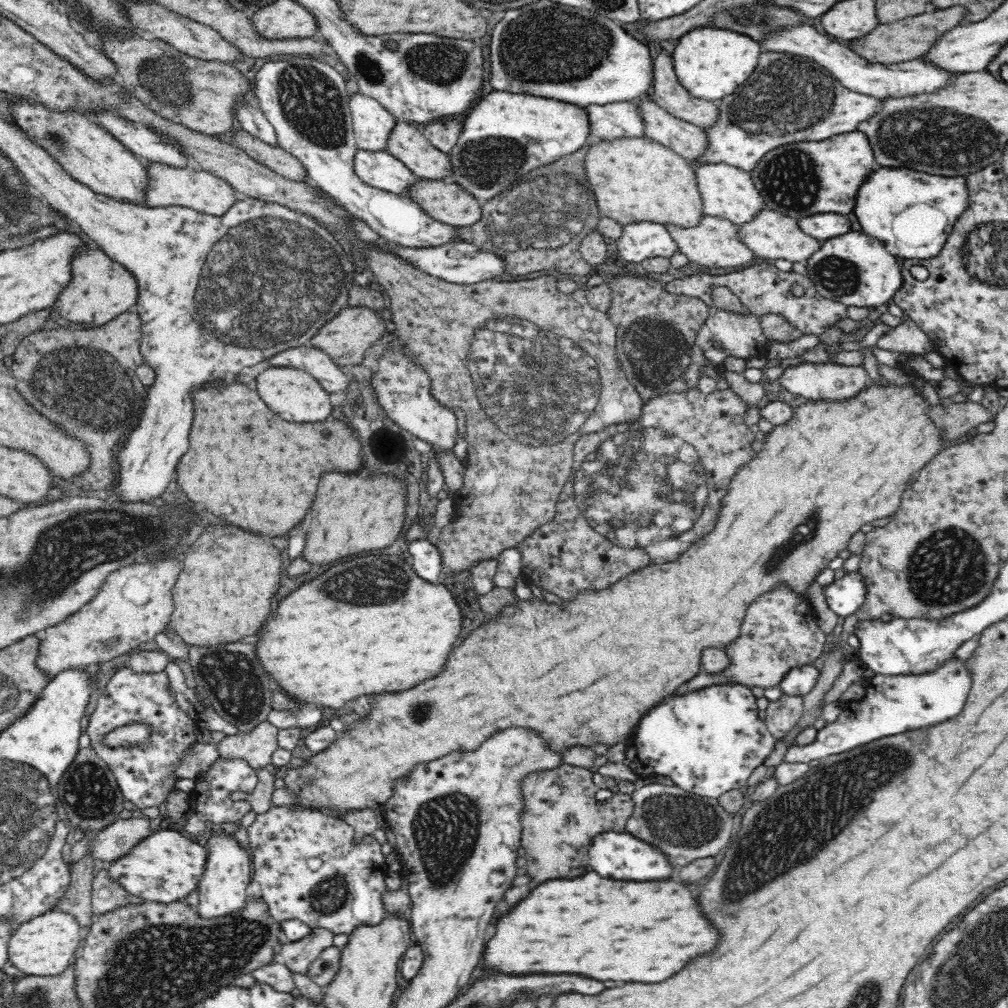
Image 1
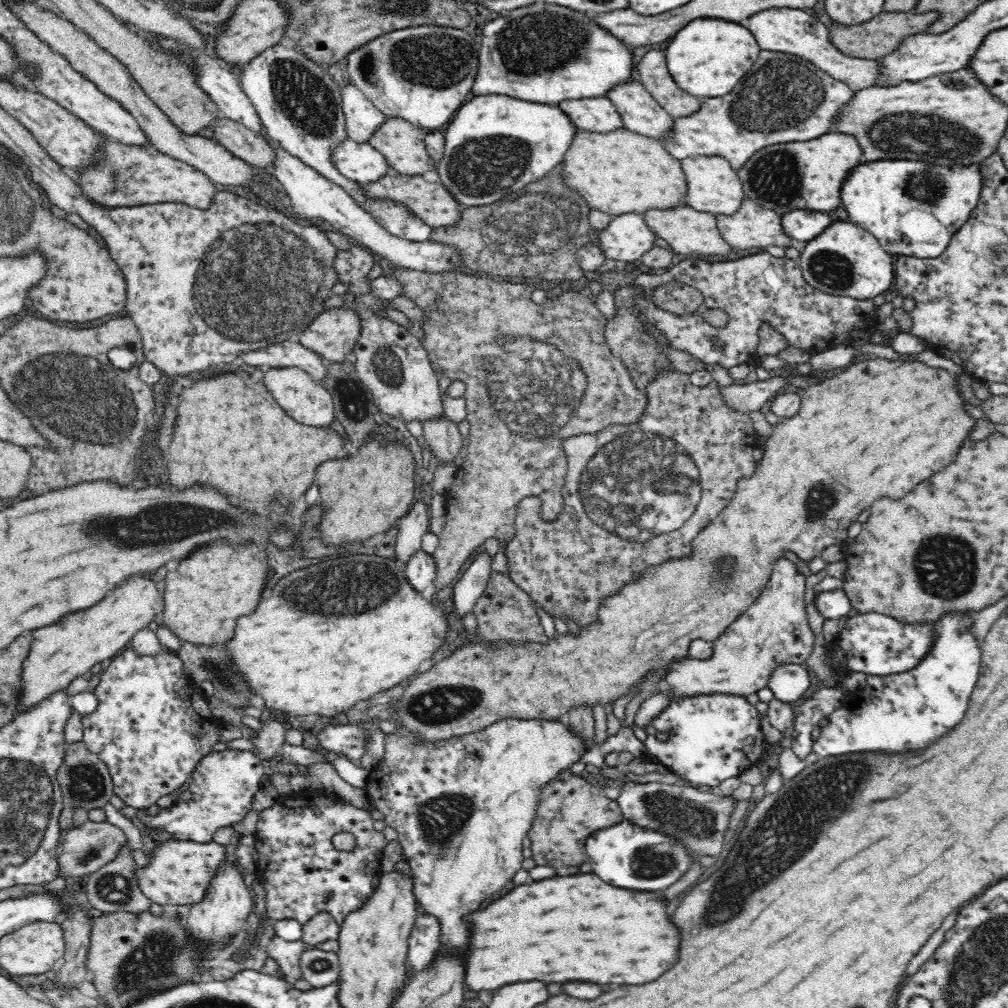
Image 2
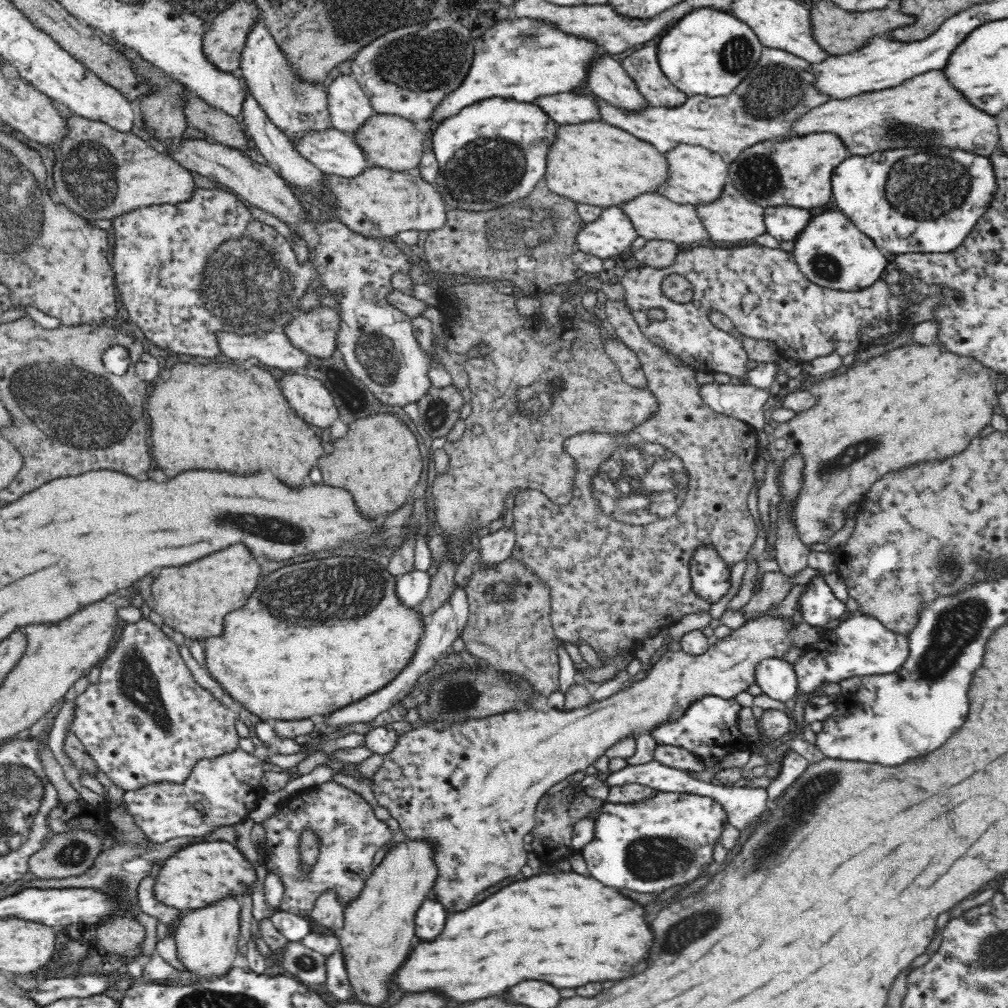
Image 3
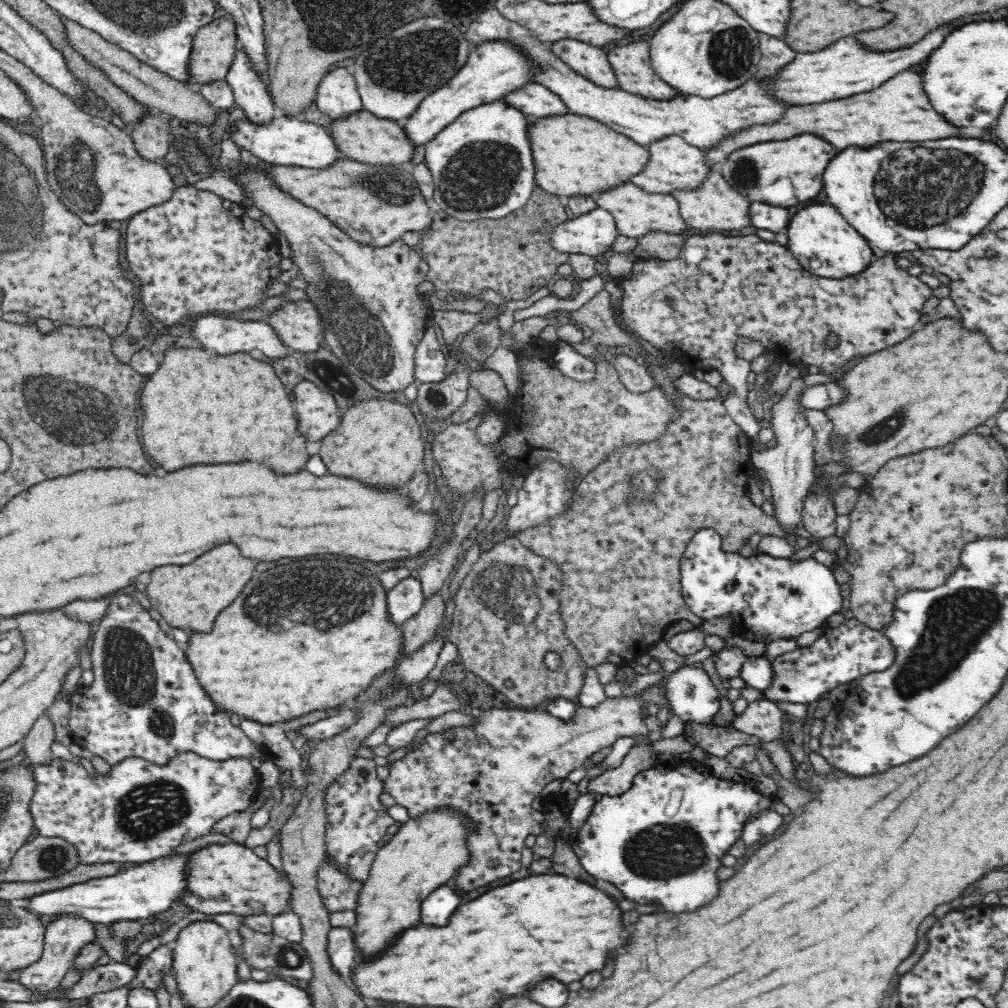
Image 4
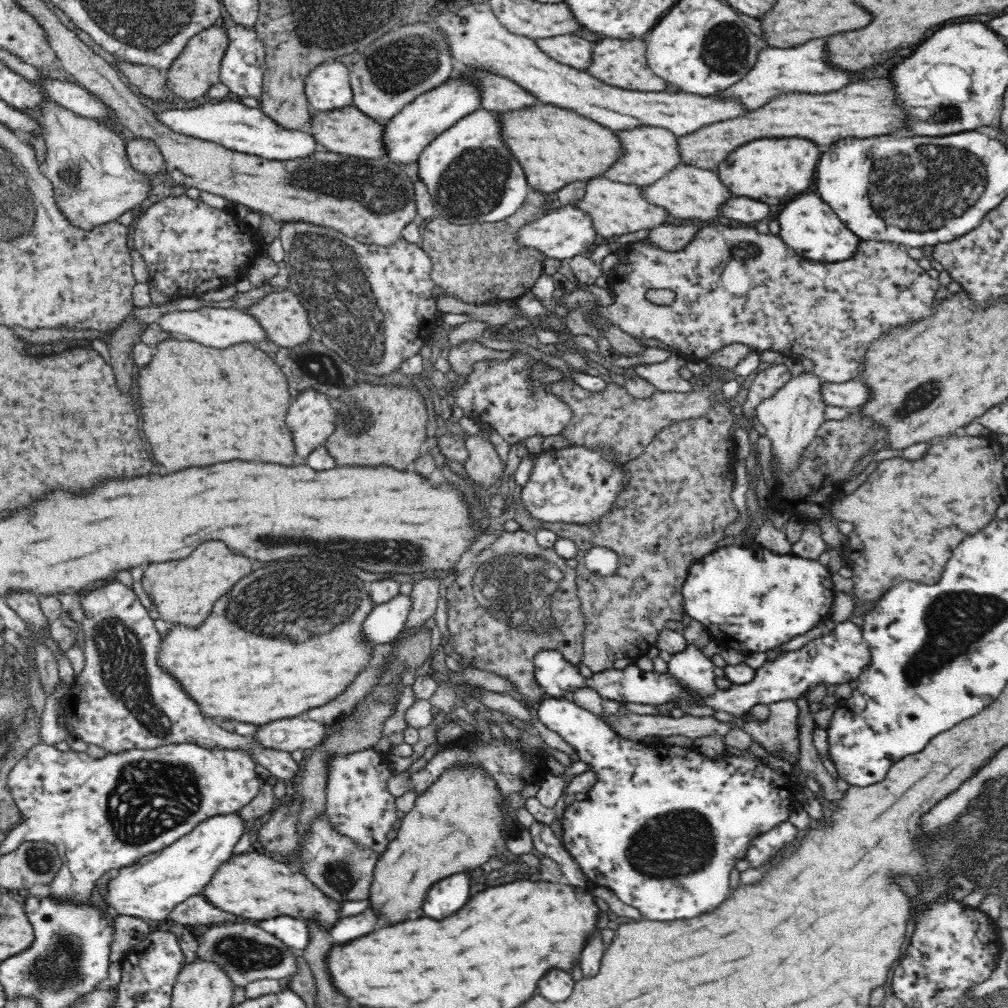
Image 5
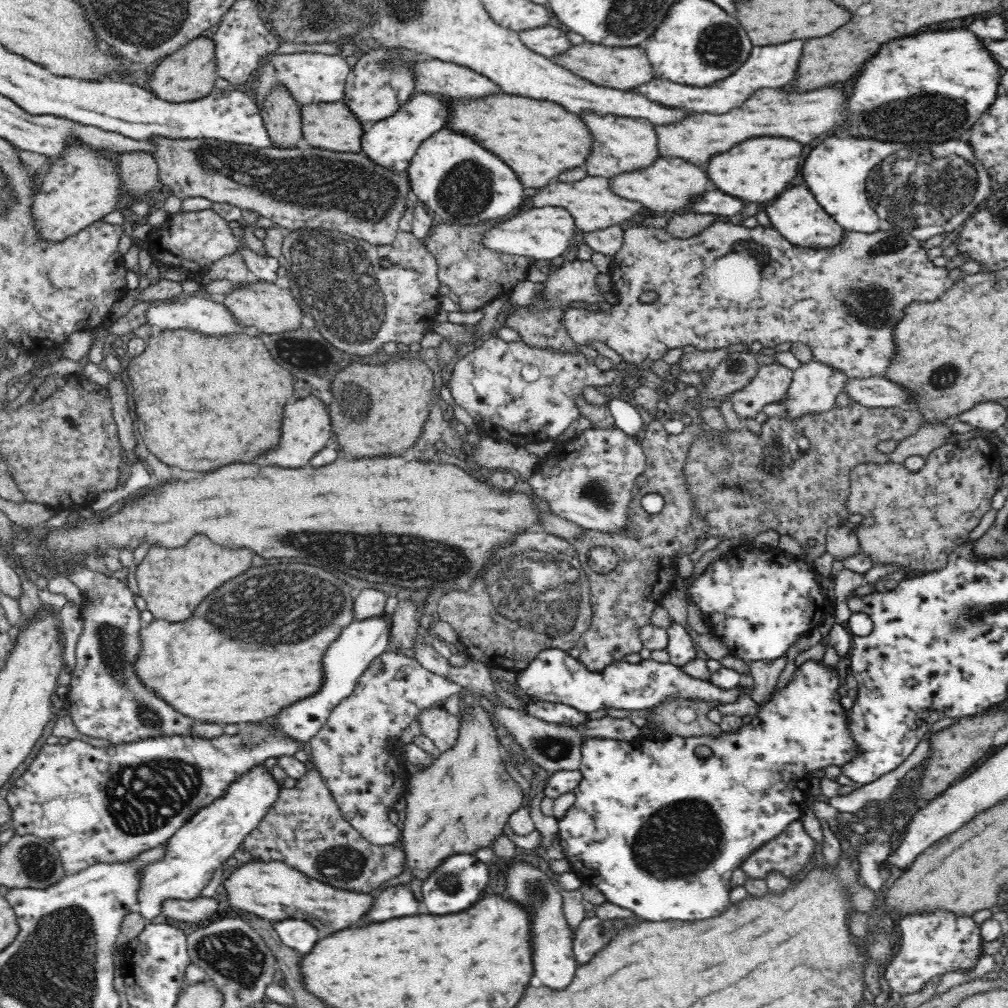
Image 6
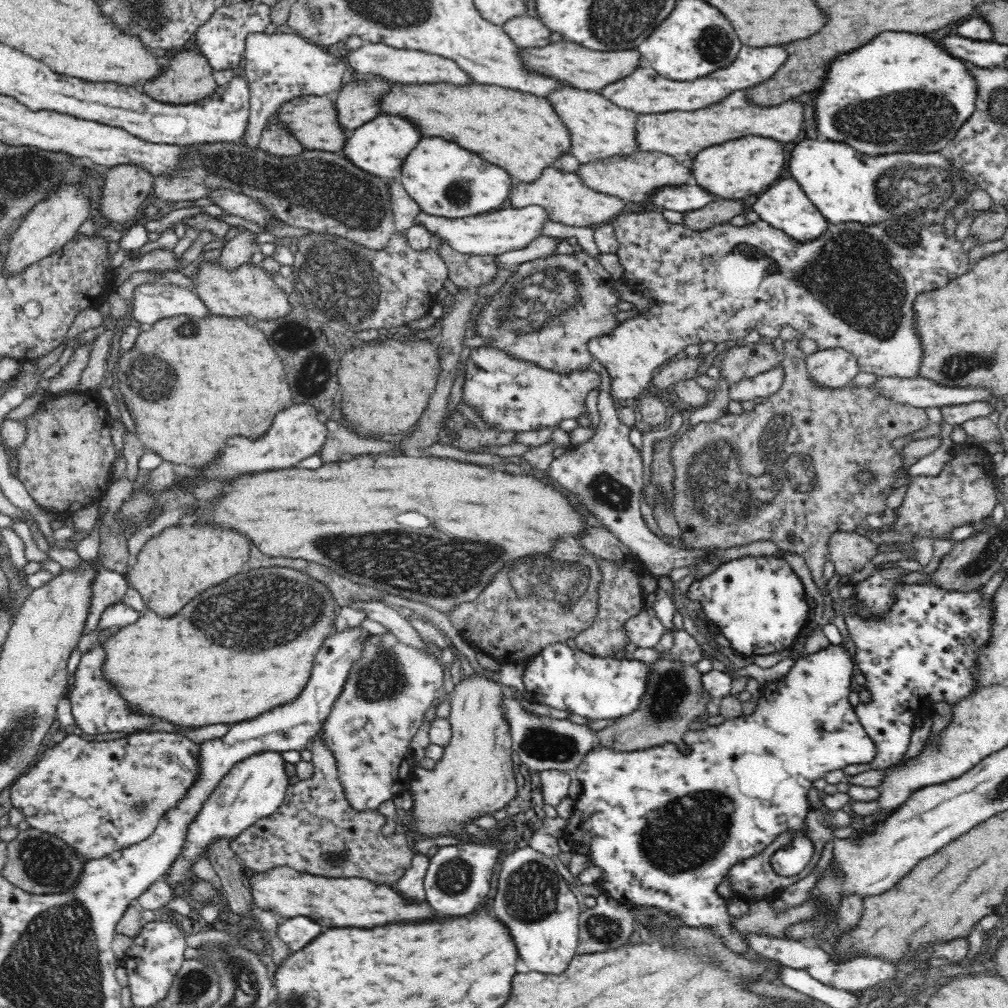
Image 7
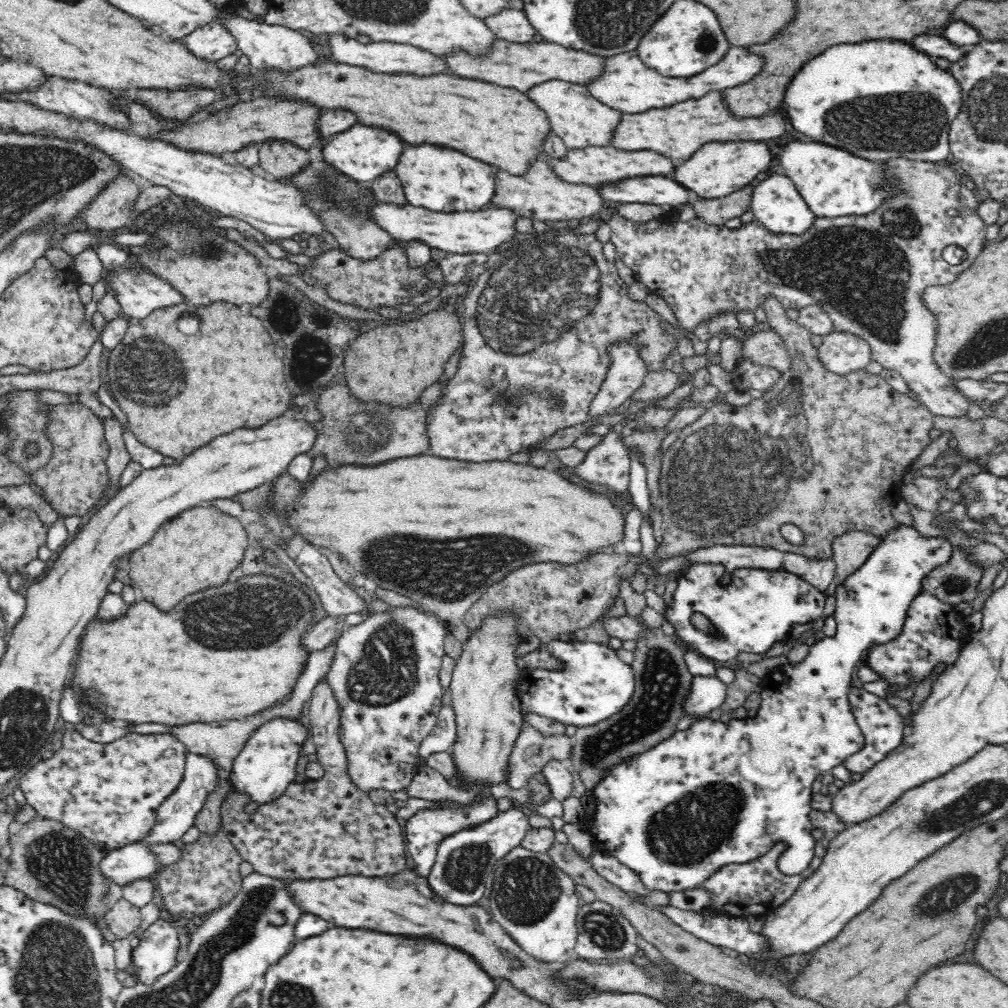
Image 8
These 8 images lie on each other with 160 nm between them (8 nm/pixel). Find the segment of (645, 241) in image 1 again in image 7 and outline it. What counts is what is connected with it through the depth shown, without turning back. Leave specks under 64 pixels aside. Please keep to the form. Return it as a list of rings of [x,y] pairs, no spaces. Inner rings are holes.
[[[506,205],[498,210],[464,218],[442,218],[420,211],[414,216],[412,224],[424,227],[432,236],[451,246],[457,253],[494,256],[524,248],[533,238],[542,235],[542,228],[548,221],[550,219],[540,206],[513,208]]]

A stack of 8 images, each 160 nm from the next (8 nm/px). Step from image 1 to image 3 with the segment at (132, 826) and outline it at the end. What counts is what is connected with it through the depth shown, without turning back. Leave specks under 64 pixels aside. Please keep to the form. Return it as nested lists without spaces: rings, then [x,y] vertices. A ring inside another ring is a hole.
[[[73,829],[69,832],[54,834],[45,842],[42,850],[33,854],[28,861],[30,872],[39,879],[59,879],[77,877],[92,868],[94,861],[104,851],[103,838],[96,831]]]

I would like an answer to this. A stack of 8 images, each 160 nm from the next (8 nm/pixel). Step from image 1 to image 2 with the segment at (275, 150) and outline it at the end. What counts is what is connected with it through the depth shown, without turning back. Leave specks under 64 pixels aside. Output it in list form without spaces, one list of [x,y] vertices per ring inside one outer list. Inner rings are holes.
[[[222,115],[216,117],[215,120],[212,121],[211,127],[214,128],[216,141],[224,148],[228,149],[236,158],[245,160],[251,166],[271,168],[272,170],[275,161],[275,148],[265,136],[259,137],[253,130]]]

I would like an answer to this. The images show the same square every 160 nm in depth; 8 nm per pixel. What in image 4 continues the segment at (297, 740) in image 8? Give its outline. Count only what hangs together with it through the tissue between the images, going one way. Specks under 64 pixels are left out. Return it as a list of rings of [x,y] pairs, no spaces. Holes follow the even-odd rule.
[[[174,856],[174,858],[164,857],[164,860],[148,861],[148,864],[142,866],[130,867],[121,871],[117,875],[111,877],[97,878],[83,882],[80,884],[73,884],[66,888],[36,894],[30,898],[22,899],[19,905],[24,906],[28,911],[31,911],[38,916],[48,916],[48,918],[56,918],[61,915],[78,915],[80,918],[88,919],[92,924],[109,925],[116,921],[135,921],[142,918],[148,918],[152,914],[156,914],[156,910],[166,912],[172,902],[176,902],[187,892],[187,870],[184,870],[184,858],[186,856]]]

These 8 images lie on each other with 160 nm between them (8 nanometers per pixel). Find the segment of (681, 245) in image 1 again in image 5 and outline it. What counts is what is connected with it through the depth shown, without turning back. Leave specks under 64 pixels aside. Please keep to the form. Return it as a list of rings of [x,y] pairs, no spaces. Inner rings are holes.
[[[604,176],[587,182],[584,199],[578,203],[581,212],[587,213],[593,222],[593,228],[602,240],[616,239],[623,234],[651,231],[654,227],[671,222],[664,207],[653,205],[641,192],[641,187],[621,182],[614,182]]]

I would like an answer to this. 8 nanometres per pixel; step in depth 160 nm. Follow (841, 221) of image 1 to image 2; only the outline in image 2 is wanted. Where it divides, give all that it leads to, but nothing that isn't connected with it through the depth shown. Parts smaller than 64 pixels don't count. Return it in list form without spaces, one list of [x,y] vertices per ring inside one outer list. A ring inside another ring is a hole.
[[[794,210],[781,218],[784,232],[790,238],[802,242],[819,237],[834,222],[826,213],[808,210]]]

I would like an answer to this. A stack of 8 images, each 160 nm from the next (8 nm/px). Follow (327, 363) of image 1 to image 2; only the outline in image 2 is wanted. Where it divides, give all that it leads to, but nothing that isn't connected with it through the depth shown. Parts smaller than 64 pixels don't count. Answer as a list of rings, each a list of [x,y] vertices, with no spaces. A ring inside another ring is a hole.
[[[284,341],[280,344],[264,346],[261,349],[252,348],[239,358],[244,368],[252,370],[262,365],[270,369],[302,369],[312,375],[316,381],[324,380],[328,369],[322,363],[322,358],[316,351],[302,346],[298,341]]]

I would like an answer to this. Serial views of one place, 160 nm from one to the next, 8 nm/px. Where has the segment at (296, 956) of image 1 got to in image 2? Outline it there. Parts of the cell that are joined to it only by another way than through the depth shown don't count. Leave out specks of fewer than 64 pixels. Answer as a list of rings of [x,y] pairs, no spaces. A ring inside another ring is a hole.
[[[319,912],[303,925],[303,935],[300,941],[304,941],[304,951],[316,949],[322,943],[329,940],[338,940],[340,925],[336,923],[332,915]]]

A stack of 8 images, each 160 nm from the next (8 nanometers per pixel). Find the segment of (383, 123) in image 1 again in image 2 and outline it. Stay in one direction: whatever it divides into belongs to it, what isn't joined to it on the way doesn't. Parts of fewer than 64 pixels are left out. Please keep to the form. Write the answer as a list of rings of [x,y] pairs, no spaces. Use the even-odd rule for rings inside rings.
[[[352,83],[342,88],[342,107],[346,119],[348,137],[358,143],[369,143],[387,119],[385,114],[368,101]]]

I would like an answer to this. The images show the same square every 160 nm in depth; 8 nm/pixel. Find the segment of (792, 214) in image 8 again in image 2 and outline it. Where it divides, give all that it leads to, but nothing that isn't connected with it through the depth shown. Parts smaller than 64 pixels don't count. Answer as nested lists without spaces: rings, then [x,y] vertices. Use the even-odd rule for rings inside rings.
[[[834,221],[819,237],[808,241],[798,259],[798,265],[808,284],[819,291],[837,297],[847,296],[861,301],[870,300],[887,292],[895,282],[895,266],[892,263],[892,255],[885,251],[883,246],[880,246],[880,241],[872,233],[851,222]]]

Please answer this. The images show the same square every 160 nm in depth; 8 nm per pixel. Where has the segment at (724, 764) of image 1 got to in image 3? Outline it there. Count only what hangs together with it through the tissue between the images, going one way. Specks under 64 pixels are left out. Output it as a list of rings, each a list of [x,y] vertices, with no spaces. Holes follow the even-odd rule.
[[[704,696],[694,701],[678,719],[662,722],[659,728],[650,730],[650,735],[658,745],[682,747],[699,756],[704,770],[715,768],[728,754],[742,748],[749,749],[751,741],[740,731],[738,720],[742,706],[736,699]]]

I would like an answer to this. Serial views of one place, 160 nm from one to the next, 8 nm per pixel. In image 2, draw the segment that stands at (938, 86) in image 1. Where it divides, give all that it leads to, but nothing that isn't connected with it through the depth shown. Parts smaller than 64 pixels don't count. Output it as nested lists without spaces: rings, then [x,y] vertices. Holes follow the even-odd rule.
[[[761,10],[748,17],[746,21],[750,24],[747,28],[758,40],[761,50],[805,58],[835,80],[846,84],[854,92],[880,87],[880,75],[884,74],[884,69],[881,68],[883,62],[879,62],[878,59],[852,58],[840,52],[836,45],[832,44],[826,26],[818,18],[806,14],[804,10]]]

